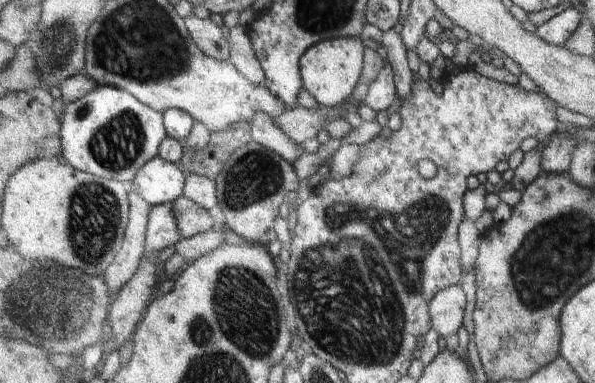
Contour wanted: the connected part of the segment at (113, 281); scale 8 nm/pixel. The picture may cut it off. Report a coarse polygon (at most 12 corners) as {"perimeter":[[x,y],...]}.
{"perimeter":[[130,186],[127,240],[105,278],[113,305],[147,255],[154,206]]}

